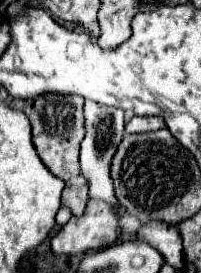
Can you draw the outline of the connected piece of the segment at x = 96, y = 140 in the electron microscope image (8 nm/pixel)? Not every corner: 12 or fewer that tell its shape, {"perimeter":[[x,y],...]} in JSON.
{"perimeter":[[86,101],[80,165],[90,197],[124,215],[110,161],[124,135],[124,113]]}

